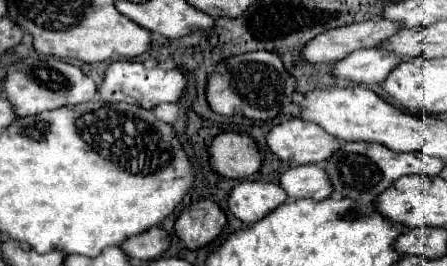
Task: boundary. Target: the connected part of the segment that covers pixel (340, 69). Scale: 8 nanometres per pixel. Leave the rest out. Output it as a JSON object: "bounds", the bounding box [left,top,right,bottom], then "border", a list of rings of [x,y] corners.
{"bounds":[333,48,405,84],"border":[[[379,48],[357,50],[333,64],[333,76],[351,80],[355,84],[381,84],[401,60],[405,58],[383,52]]]}

